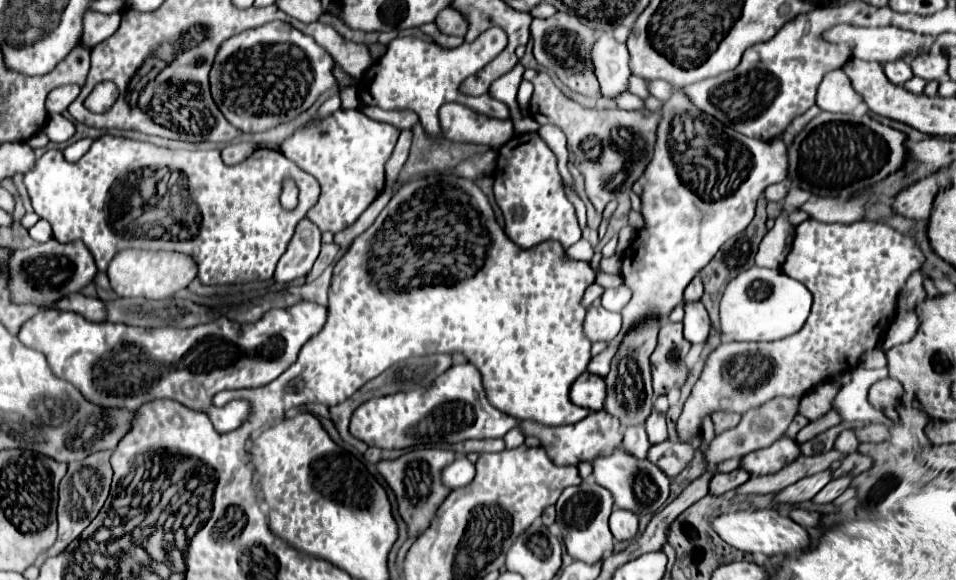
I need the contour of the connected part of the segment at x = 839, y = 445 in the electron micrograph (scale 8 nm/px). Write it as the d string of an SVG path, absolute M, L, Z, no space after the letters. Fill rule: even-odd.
M843 430L843 432L837 436L833 448L835 448L837 452L841 452L841 454L849 454L849 452L855 452L857 446L859 446L859 440L857 440L855 432L853 432L853 430Z

